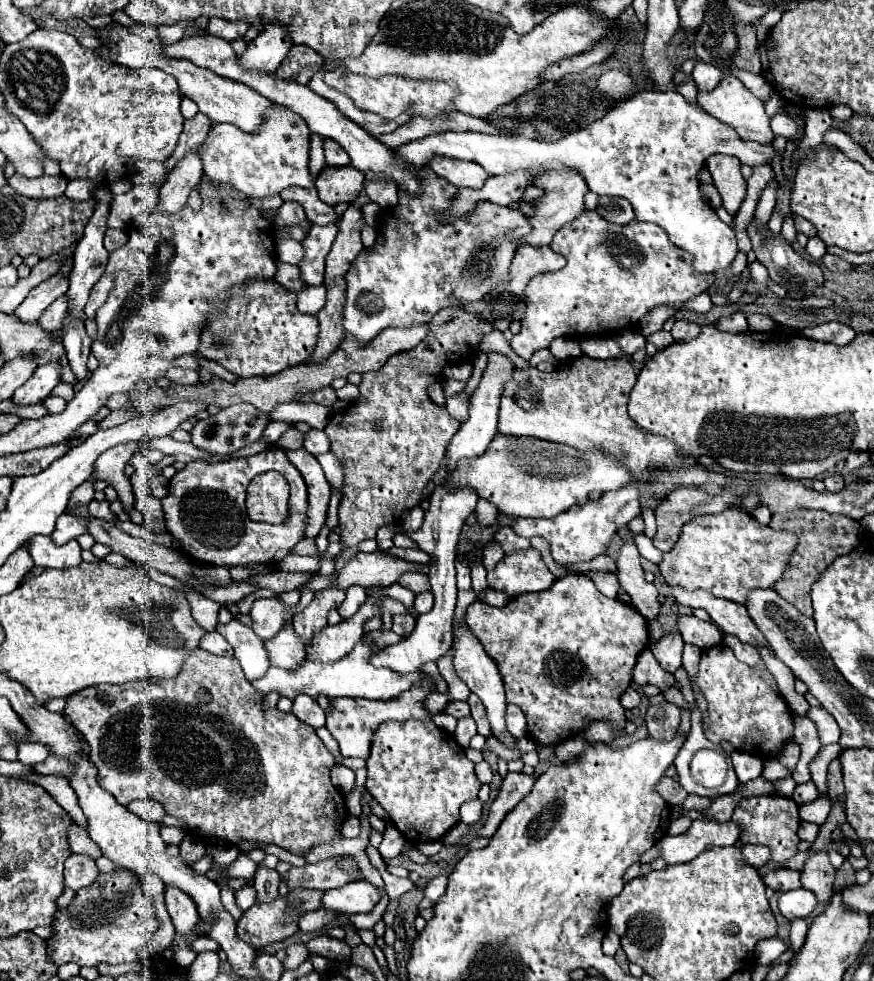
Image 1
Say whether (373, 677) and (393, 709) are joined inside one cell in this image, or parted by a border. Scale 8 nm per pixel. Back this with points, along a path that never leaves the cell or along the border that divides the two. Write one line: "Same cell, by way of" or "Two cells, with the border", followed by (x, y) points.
Two cells, with the border (339, 697), (360, 697), (367, 698), (368, 700), (388, 701), (392, 698), (400, 697), (400, 694), (408, 690), (425, 685)

